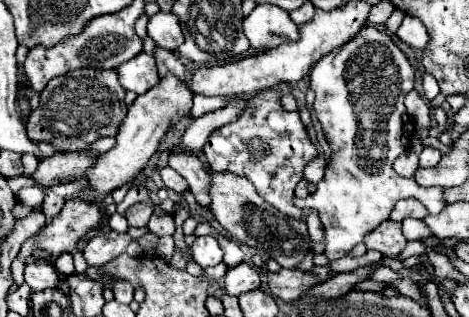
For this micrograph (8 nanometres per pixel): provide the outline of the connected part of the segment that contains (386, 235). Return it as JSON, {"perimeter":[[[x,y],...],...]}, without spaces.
{"perimeter":[[[382,221],[374,231],[364,237],[366,249],[376,249],[384,257],[398,257],[406,247],[406,239],[402,235],[402,223]]]}

